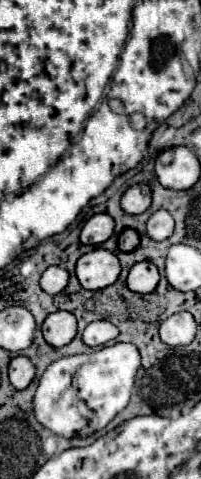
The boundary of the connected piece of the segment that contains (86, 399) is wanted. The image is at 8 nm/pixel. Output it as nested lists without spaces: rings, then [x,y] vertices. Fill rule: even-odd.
[[[113,344],[88,354],[59,358],[43,372],[35,398],[33,414],[41,426],[63,438],[87,438],[105,428],[127,404],[135,384],[141,356],[135,344]]]

